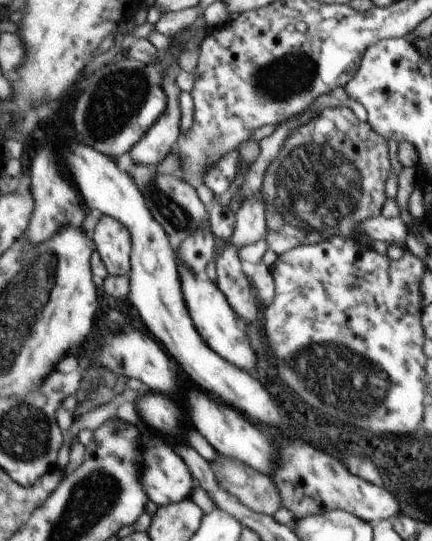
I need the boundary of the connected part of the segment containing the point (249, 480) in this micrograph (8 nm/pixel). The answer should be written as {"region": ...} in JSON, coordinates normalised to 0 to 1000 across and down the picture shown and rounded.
{"region":[[[505,837],[486,860],[505,896],[560,933],[620,954],[634,952],[650,939],[648,915],[625,880]]]}

